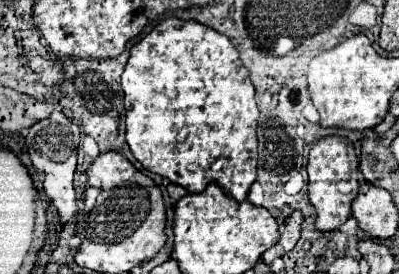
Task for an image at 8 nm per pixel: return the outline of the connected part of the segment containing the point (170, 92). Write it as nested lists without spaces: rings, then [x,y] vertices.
[[[169,17],[149,35],[131,47],[129,61],[121,75],[125,93],[127,143],[133,157],[151,173],[185,187],[189,193],[201,193],[209,183],[217,183],[223,193],[235,201],[245,201],[257,173],[257,119],[255,87],[247,69],[241,65],[237,49],[229,37],[197,21]]]

